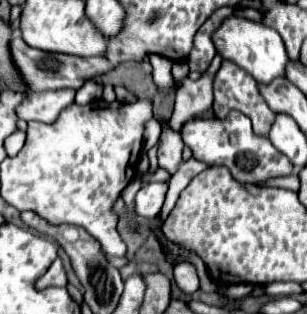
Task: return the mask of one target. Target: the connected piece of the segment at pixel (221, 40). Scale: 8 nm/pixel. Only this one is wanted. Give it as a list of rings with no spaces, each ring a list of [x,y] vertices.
[[[228,16],[212,32],[212,42],[216,46],[216,52],[224,60],[238,64],[248,74],[252,74],[258,82],[268,84],[270,80],[284,76],[288,54],[286,54],[286,48],[282,44],[282,38],[278,36],[276,30],[272,30],[272,28],[260,24],[260,22],[252,22],[252,20],[246,20],[246,18],[240,18],[240,16]]]

